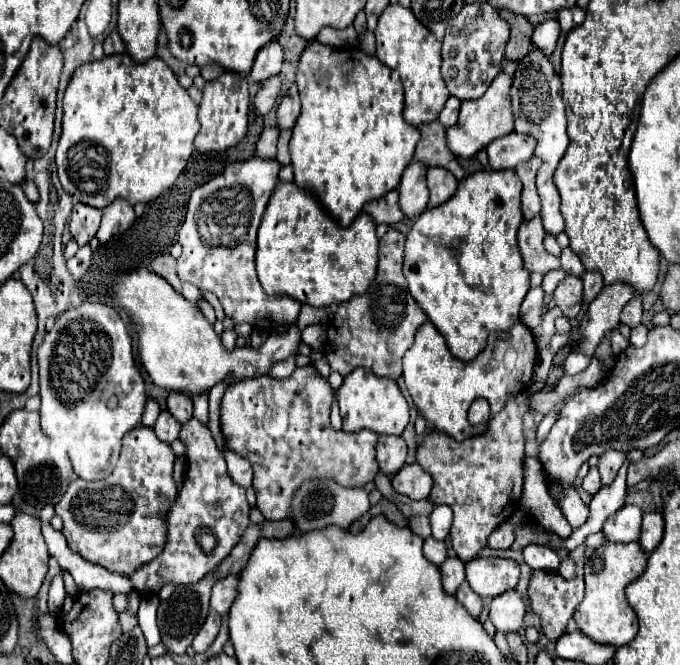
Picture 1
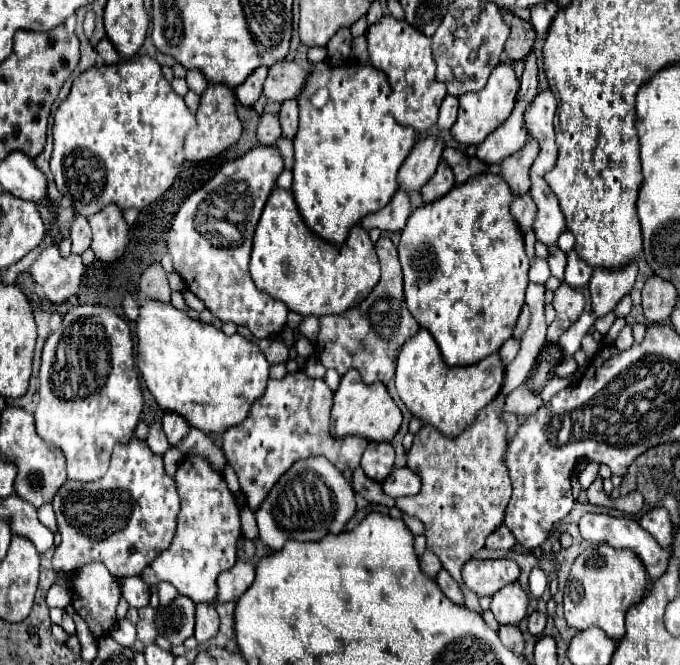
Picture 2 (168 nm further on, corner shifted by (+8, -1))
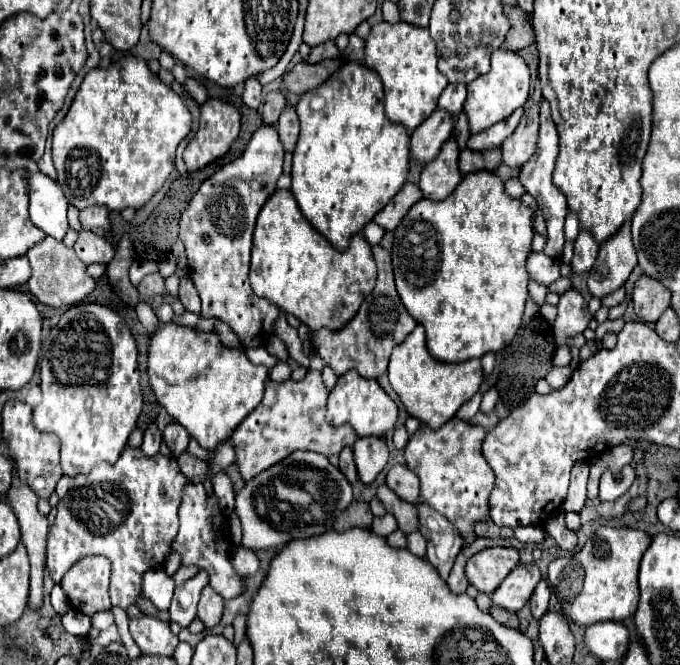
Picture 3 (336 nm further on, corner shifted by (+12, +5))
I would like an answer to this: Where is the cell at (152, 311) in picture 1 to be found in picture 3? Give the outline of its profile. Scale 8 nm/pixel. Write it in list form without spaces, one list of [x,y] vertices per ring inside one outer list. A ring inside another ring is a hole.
[[[172,322],[160,324],[150,338],[148,378],[158,402],[206,450],[226,442],[238,424],[260,404],[268,368],[250,362],[242,348],[226,348],[214,332],[196,334]]]

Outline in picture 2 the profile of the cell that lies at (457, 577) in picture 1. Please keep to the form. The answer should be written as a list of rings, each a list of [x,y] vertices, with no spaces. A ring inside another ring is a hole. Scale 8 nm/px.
[[[424,552],[424,556],[420,558],[420,568],[424,570],[426,576],[430,576],[432,580],[436,580],[438,572],[442,570],[442,564],[440,564],[440,560],[432,552]]]

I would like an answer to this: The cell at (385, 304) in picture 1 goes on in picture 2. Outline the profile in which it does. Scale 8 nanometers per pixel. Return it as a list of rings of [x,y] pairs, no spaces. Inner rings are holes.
[[[380,236],[380,240],[376,242],[376,252],[382,264],[380,282],[356,308],[334,316],[320,316],[316,356],[326,368],[334,368],[340,376],[344,376],[350,368],[354,368],[362,374],[362,380],[366,384],[372,382],[388,384],[394,378],[396,358],[400,354],[402,344],[408,338],[412,338],[420,330],[420,326],[416,324],[414,316],[408,312],[404,302],[402,268],[396,246],[388,236]]]

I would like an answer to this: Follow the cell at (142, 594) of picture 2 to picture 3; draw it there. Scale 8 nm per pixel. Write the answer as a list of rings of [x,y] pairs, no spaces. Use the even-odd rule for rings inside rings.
[[[162,568],[148,570],[144,574],[142,592],[158,610],[168,610],[174,592],[174,578],[168,576]]]

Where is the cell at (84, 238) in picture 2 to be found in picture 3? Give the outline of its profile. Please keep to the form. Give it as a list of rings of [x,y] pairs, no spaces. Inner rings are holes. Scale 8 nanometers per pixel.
[[[82,230],[78,234],[78,242],[76,242],[74,250],[76,250],[76,256],[84,264],[92,264],[92,262],[110,264],[114,258],[114,246],[88,230]]]

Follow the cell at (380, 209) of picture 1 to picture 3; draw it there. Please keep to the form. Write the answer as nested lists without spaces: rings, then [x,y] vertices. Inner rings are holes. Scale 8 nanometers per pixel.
[[[406,182],[406,184],[402,186],[402,190],[386,204],[386,208],[376,214],[374,222],[376,222],[378,226],[382,226],[384,230],[394,230],[394,228],[398,226],[398,222],[406,216],[406,212],[408,212],[418,200],[422,200],[422,192],[420,192],[418,184]]]

